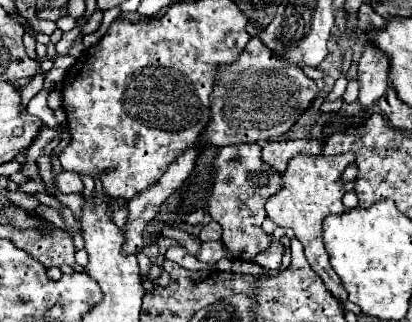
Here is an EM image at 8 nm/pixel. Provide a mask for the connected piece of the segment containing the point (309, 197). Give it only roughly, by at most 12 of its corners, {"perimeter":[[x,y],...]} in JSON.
{"perimeter":[[295,156],[267,218],[291,228],[329,294],[347,302],[323,246],[327,216],[345,212],[355,160]]}

